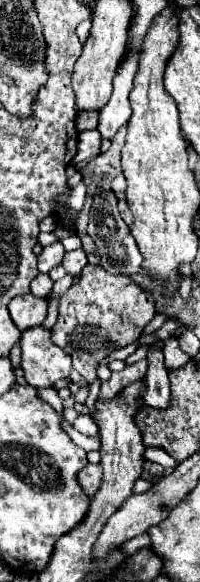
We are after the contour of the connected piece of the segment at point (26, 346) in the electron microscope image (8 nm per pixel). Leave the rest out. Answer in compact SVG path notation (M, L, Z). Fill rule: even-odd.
M37 325L37 327L31 327L31 329L23 331L23 335L21 335L21 353L23 353L21 355L21 359L23 359L21 367L25 371L25 379L27 379L29 385L33 385L33 387L51 387L59 379L69 377L71 357L51 341L51 331L45 329L43 325Z

